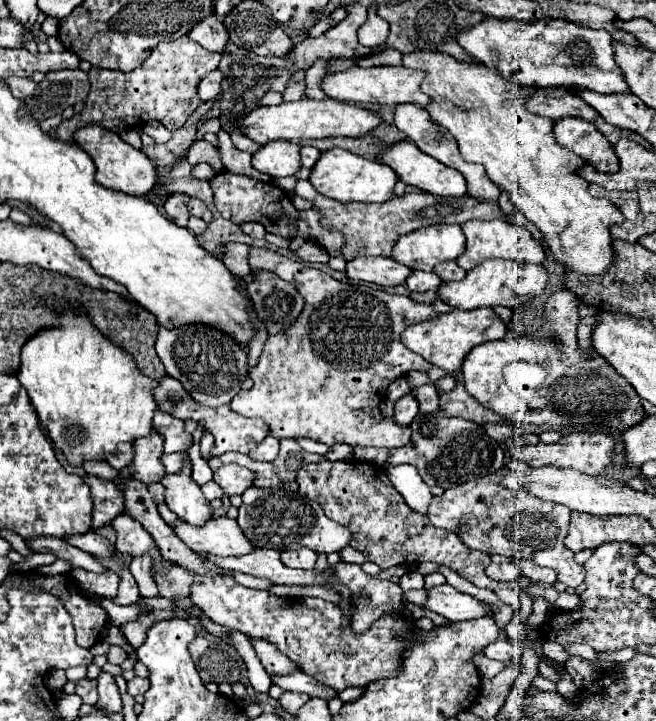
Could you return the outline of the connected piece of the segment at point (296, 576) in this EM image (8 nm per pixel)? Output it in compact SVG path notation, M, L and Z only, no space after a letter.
M254 548L250 554L244 556L214 556L214 554L206 554L202 552L200 556L208 558L210 562L218 564L224 570L234 570L234 572L244 572L244 574L252 574L258 578L268 578L276 584L326 584L326 578L330 576L328 572L316 574L314 570L294 570L294 568L286 568L280 562L280 554L276 550L266 550L266 548Z

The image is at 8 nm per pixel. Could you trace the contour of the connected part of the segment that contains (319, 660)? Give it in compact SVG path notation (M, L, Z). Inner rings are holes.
M118 480L118 484L126 494L128 512L152 534L156 546L162 552L162 558L194 574L190 598L194 600L194 604L198 604L198 608L206 612L206 616L210 616L210 620L252 638L272 642L300 670L304 670L308 676L314 676L318 682L332 686L337 692L350 686L364 688L370 682L398 676L404 660L404 650L410 644L410 640L400 638L400 634L412 632L410 620L384 614L366 632L354 632L352 618L332 602L320 598L278 598L266 590L240 586L232 576L206 568L196 552L192 552L174 534L174 530L160 518L146 484L142 484L140 480Z

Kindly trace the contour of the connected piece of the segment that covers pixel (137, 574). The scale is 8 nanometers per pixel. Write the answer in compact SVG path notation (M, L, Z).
M150 556L134 558L132 564L130 564L130 572L136 578L136 584L140 588L140 594L146 596L146 598L158 598L160 592L158 592L154 580L150 576L150 568L152 568L152 558Z

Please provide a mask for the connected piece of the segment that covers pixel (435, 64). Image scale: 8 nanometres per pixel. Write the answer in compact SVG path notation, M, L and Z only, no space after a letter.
M416 50L402 54L402 66L426 72L422 92L426 92L432 100L428 106L424 106L430 112L430 118L456 138L466 162L482 164L488 172L488 178L510 194L514 206L544 234L546 244L558 262L582 274L602 274L606 268L610 268L614 258L610 246L610 226L622 222L624 216L608 198L594 198L588 192L588 182L576 174L576 168L580 168L584 162L578 158L578 154L562 148L556 142L552 132L554 120L526 110L526 100L538 88L510 82L502 78L496 68L490 68L482 62L458 62L446 52Z

